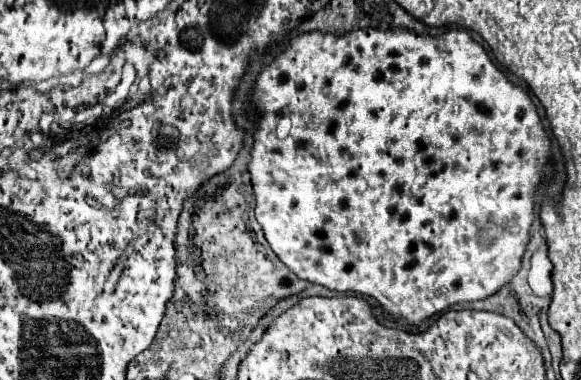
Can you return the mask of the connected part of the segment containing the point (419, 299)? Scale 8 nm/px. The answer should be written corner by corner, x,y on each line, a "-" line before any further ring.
356,29
342,37
318,31
304,33
294,37
288,49
260,73
252,94
253,117
258,117
255,125
258,131
254,133
248,169
256,195
256,221
262,225
272,251
300,279
342,293
350,291
374,297
384,307
384,313
414,325
450,305
486,299
516,275
528,243
528,229
534,219
532,195
538,189
538,183
550,173
546,167
550,159
550,141
528,93
522,87
512,85
490,61
486,49
466,31
448,31
440,37
414,35
404,29

